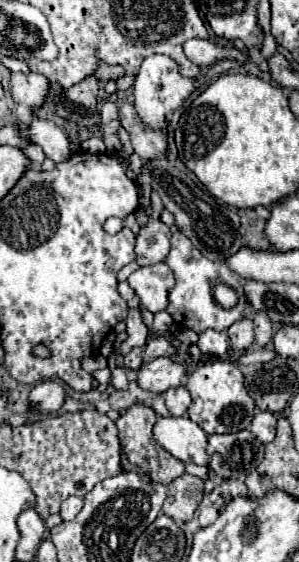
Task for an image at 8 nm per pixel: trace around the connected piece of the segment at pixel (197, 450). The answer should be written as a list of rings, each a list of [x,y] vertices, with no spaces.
[[[159,416],[153,436],[159,446],[163,446],[183,464],[193,462],[199,466],[209,466],[209,454],[205,450],[207,434],[187,416]]]

